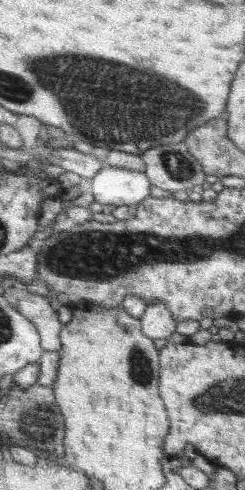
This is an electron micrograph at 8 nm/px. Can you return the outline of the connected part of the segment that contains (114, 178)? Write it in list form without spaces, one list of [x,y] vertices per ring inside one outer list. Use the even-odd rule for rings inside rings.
[[[108,166],[92,177],[90,193],[103,205],[132,206],[150,197],[150,184],[144,171]]]

